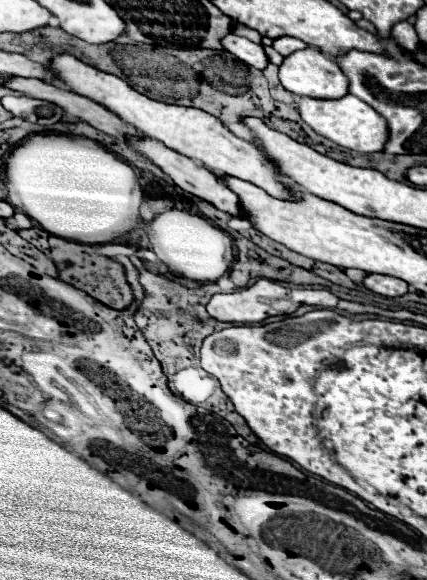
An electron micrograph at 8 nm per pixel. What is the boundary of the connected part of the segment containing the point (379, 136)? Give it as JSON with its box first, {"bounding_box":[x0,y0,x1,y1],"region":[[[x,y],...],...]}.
{"bounding_box":[300,94,388,154],"region":[[[348,94],[340,100],[312,100],[312,98],[300,98],[300,116],[302,120],[320,136],[326,136],[328,140],[336,142],[338,146],[362,152],[362,154],[372,154],[372,152],[382,152],[384,144],[388,140],[388,124],[386,118],[380,116],[372,106],[362,102],[360,98]]]}

